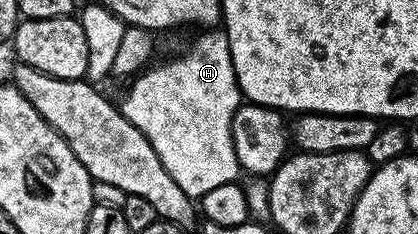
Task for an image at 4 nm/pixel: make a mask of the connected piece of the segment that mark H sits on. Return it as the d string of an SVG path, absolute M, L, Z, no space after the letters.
M211 28L200 34L203 35L184 52L183 58L145 71L121 101L125 117L153 144L153 152L165 164L165 172L193 200L203 198L205 192L221 184L236 181L241 174L231 135L241 95L227 31Z

